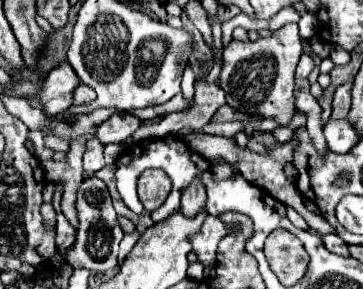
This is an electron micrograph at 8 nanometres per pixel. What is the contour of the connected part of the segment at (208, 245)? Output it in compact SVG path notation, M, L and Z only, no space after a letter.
M208 216L200 228L200 232L196 232L190 242L192 242L192 252L198 256L198 262L202 266L210 266L212 262L216 262L216 248L218 242L228 236L232 230L230 226L226 226L220 218Z

